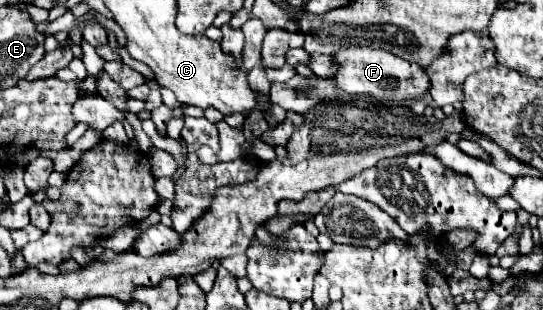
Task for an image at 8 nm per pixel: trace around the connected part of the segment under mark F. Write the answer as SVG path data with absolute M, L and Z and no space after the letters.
M341 48L333 58L341 64L335 80L337 86L347 94L369 94L377 100L385 102L405 102L423 98L429 92L429 76L425 70L415 64L407 62L399 56L393 56L383 50L367 50L367 48Z

